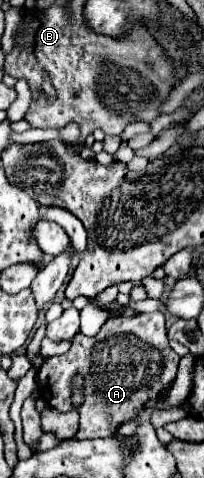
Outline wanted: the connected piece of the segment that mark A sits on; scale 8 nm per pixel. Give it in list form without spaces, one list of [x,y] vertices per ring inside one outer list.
[[[151,312],[151,314],[139,314],[135,318],[121,318],[121,316],[111,316],[101,332],[93,338],[87,338],[85,334],[77,334],[75,340],[71,342],[71,348],[67,354],[47,358],[39,372],[37,372],[37,390],[47,402],[47,406],[59,410],[59,412],[69,412],[71,406],[71,378],[75,374],[85,376],[85,402],[79,408],[81,414],[81,426],[77,432],[77,438],[109,438],[111,432],[115,430],[117,424],[123,424],[131,420],[143,404],[155,404],[157,396],[163,392],[163,388],[175,380],[177,376],[177,366],[179,366],[179,356],[173,352],[173,348],[167,342],[167,332],[165,332],[165,316],[161,312]]]

